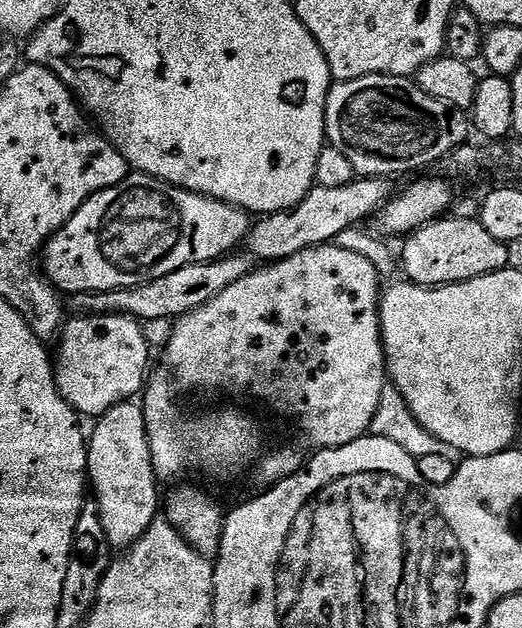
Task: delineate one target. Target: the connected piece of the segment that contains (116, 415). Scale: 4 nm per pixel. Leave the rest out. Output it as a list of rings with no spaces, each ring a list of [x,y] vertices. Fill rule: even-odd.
[[[127,401],[108,409],[108,413],[97,416],[94,432],[88,435],[86,449],[86,466],[88,468],[88,483],[92,488],[93,498],[98,504],[98,516],[104,525],[104,533],[108,537],[111,548],[128,549],[152,526],[160,515],[160,495],[158,486],[160,480],[154,474],[150,442],[146,432],[146,418],[142,407],[134,401]]]

